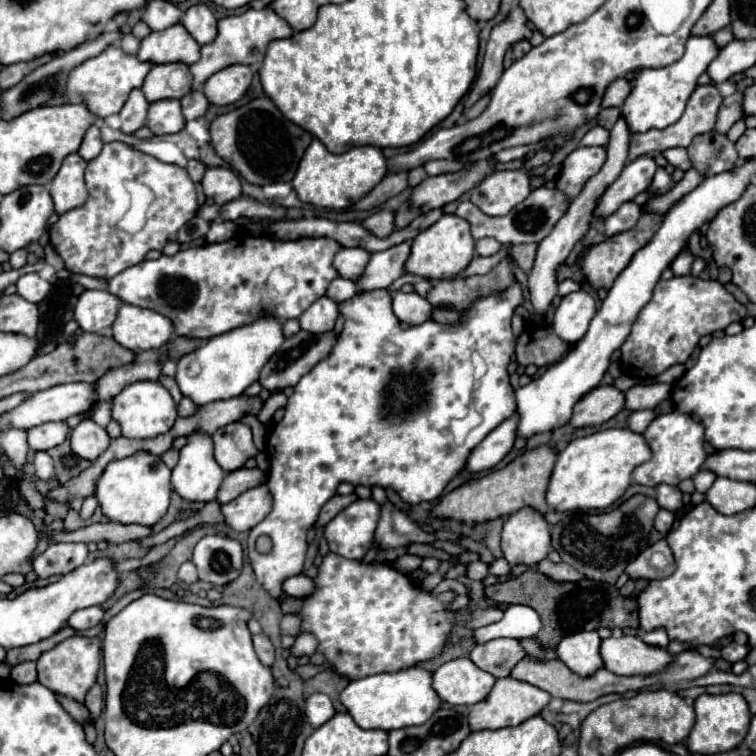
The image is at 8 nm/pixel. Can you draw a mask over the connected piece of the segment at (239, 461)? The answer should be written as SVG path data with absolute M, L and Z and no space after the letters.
M233 422L219 428L213 434L213 446L215 460L225 472L243 468L249 458L255 458L259 454L251 438L251 428L243 422Z

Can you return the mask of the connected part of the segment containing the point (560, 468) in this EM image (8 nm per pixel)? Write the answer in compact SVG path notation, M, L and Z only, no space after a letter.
M609 428L571 440L567 448L557 454L545 494L547 504L555 512L605 510L625 494L631 484L631 472L649 458L651 450L645 438L627 428Z

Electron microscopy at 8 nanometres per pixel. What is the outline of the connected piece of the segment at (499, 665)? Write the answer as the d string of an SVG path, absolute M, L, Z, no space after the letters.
M497 638L485 644L477 644L469 652L469 660L481 670L493 674L495 678L509 676L511 668L523 658L523 648L519 640L513 638Z

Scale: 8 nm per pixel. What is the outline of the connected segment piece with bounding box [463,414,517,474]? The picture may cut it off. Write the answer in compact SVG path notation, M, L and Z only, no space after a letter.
M513 414L511 418L501 422L491 434L487 434L487 438L469 454L463 470L477 474L495 468L513 448L515 428L517 428L517 414Z

